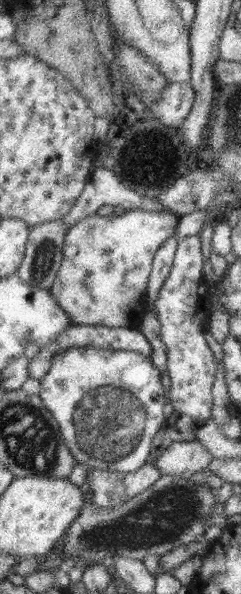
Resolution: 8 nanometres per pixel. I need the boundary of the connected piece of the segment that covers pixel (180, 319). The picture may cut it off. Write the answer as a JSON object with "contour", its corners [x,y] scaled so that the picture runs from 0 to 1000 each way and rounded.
{"contour":[[[826,396],[776,397],[739,406],[710,456],[651,492],[643,520],[668,544],[660,569],[685,582],[693,626],[710,652],[697,675],[734,697],[784,700],[805,710],[871,704],[880,653],[900,618],[855,572],[871,532],[884,525],[863,476],[842,470],[842,424]]]}

